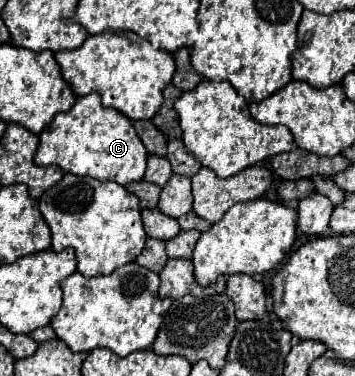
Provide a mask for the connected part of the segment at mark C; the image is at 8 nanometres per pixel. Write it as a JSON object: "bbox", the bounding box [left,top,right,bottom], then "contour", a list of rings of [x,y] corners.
{"bbox":[35,92,149,186],"contour":[[[91,92],[87,96],[79,96],[69,112],[57,114],[53,122],[39,134],[35,164],[57,164],[63,172],[91,176],[97,180],[115,180],[125,186],[145,176],[147,158],[149,154],[143,142],[139,142],[131,120],[119,114],[119,110],[103,106],[99,94]]]}

